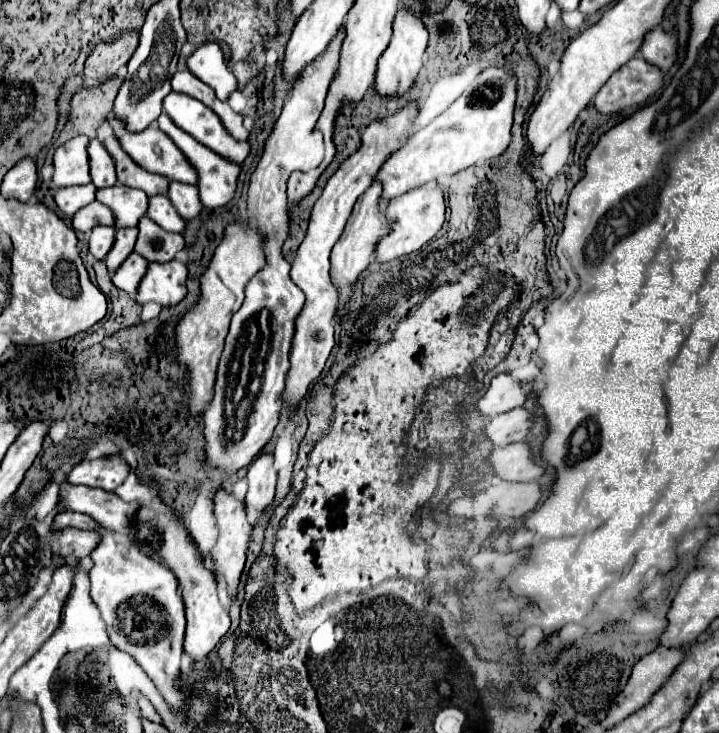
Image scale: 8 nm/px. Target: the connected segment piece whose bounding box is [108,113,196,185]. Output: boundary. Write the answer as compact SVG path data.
M112 113L108 115L108 123L116 135L116 139L120 141L122 149L132 157L132 161L136 161L142 169L150 171L150 173L158 173L168 177L170 181L180 181L180 183L188 183L188 185L196 185L196 173L188 167L188 161L184 159L184 155L180 155L180 149L172 143L172 139L168 139L168 135L164 135L164 131L160 131L156 125L146 127L144 131L132 133L126 129L122 119L116 119Z

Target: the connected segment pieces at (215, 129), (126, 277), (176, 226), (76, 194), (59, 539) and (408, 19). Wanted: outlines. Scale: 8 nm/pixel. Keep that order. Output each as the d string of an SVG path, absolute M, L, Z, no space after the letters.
M172 91L170 95L164 97L164 111L168 113L168 117L170 117L180 129L184 129L186 133L190 133L194 139L198 139L198 141L200 141L202 145L206 145L208 149L216 151L220 157L224 157L224 159L228 159L228 161L232 161L232 163L242 163L242 161L246 159L246 155L248 155L248 151L250 151L250 145L232 139L232 137L228 135L228 131L222 127L218 115L216 115L212 109L208 109L204 103L200 103L198 99L190 97L190 95L184 95L184 93L174 93L174 91Z
M132 253L132 255L128 255L126 261L118 267L118 271L112 275L112 283L114 283L118 289L122 289L122 291L126 291L128 295L134 297L136 287L138 287L140 279L142 279L144 273L146 273L146 267L148 267L148 261L142 259L140 255Z
M154 195L148 201L148 213L150 219L154 219L162 229L180 233L184 229L184 219L176 213L172 203L166 199L166 195Z
M92 183L82 185L82 187L64 187L64 189L56 189L54 201L62 213L74 215L76 209L82 209L84 205L88 205L96 199L94 191L96 191L96 187L92 187Z
M64 527L54 531L52 539L52 553L68 559L82 559L92 553L92 549L98 545L100 535L96 531L80 531L80 529L70 529Z
M400 9L396 13L396 19L394 19L392 41L378 61L378 73L376 73L374 89L380 97L402 97L402 95L408 93L408 89L412 87L418 71L424 65L426 41L428 41L428 31L420 23L420 19L416 19L408 9Z

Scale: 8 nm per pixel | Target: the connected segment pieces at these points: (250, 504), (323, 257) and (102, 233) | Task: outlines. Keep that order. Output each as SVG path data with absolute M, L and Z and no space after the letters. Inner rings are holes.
M258 455L246 473L248 481L248 493L244 499L244 507L250 519L250 525L254 527L262 513L272 505L274 501L274 487L276 487L276 471L274 471L274 459L272 455Z
M410 103L400 113L366 127L366 131L362 133L362 147L352 157L348 157L340 165L340 169L328 179L320 199L312 207L308 233L302 245L298 247L298 253L290 271L292 281L304 291L306 301L296 317L296 331L294 331L292 349L290 349L290 369L286 373L286 385L282 393L284 411L296 409L300 405L300 401L308 393L308 385L322 373L324 363L334 347L332 317L334 317L334 307L336 307L336 289L332 287L330 277L328 277L330 249L342 235L342 229L348 221L348 215L352 213L356 199L372 185L372 177L380 169L380 163L384 163L384 159L388 159L388 155L392 155L392 151L400 147L400 141L410 133L414 119L416 119L416 105Z
M106 225L94 227L90 233L90 239L88 239L88 253L96 259L104 259L104 255L108 253L108 249L114 243L112 235L114 235L112 227L106 227Z

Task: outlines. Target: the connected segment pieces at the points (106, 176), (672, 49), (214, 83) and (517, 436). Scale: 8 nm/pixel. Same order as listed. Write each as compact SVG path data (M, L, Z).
M92 139L88 143L88 157L90 157L90 175L92 183L102 189L102 187L112 187L116 183L116 173L114 173L114 161L108 155L108 151L102 147L98 139Z
M662 29L648 31L644 35L638 55L646 63L658 67L660 71L668 71L672 67L672 63L676 61L676 37L668 35Z
M214 41L200 45L192 53L192 57L188 57L186 65L192 75L196 75L202 83L210 85L216 91L216 97L220 101L226 101L228 95L236 89L236 77L228 71L224 53Z
M516 407L514 411L496 415L488 423L484 423L482 431L484 431L486 441L490 441L494 447L508 445L508 443L522 441L526 437L530 419L532 419L532 415L526 409Z

